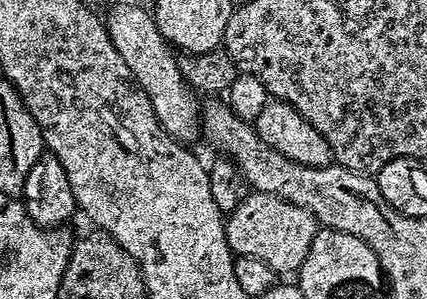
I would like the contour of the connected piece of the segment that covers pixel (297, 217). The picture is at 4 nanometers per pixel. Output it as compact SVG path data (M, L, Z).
M251 190L249 197L238 208L229 212L226 219L226 240L235 256L256 257L256 261L264 261L275 273L290 271L297 273L304 265L308 253L312 249L312 241L317 237L320 224L308 209L300 209L300 205L292 205L280 197L272 197L268 193Z

